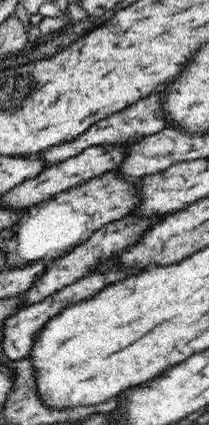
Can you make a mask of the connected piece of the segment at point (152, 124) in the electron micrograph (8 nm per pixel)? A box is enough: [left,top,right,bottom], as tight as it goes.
[35,92,168,167]

